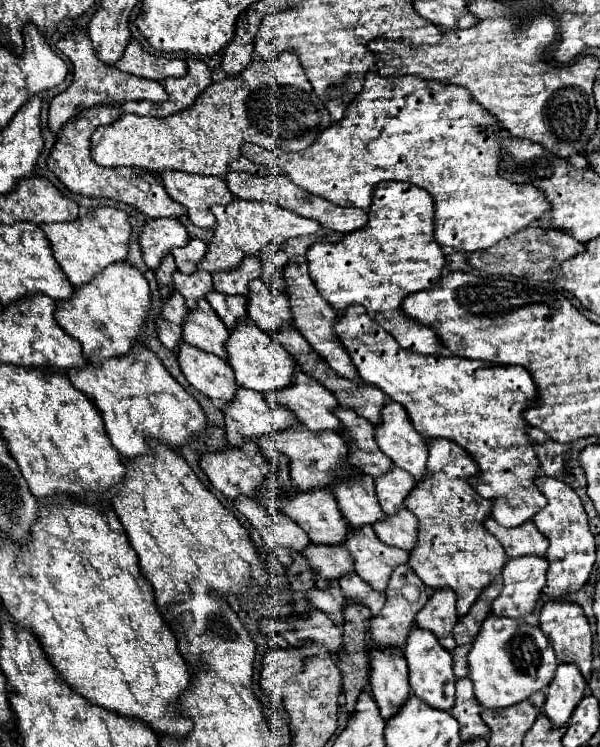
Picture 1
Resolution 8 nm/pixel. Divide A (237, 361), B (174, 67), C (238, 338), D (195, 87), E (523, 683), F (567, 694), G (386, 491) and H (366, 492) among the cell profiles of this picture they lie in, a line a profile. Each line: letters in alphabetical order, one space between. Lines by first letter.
A C
B
D
E
F
G
H

